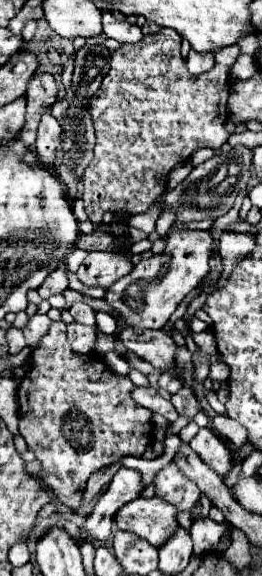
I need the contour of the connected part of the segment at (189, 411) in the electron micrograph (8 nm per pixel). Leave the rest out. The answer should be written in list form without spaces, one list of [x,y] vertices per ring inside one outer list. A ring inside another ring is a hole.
[[[187,385],[181,387],[181,389],[171,397],[171,403],[173,403],[173,407],[179,411],[179,415],[185,415],[185,417],[191,417],[191,419],[195,417],[195,413],[201,411],[199,401],[197,401],[193,389],[187,387]]]

